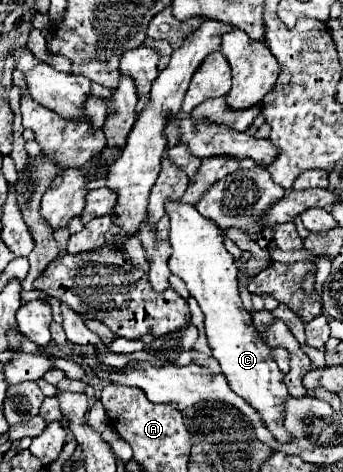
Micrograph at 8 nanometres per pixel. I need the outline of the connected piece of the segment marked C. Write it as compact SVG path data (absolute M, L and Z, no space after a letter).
M167 201L165 203L165 213L171 221L171 227L169 227L169 243L171 243L171 257L169 257L169 269L171 273L179 275L185 283L187 283L187 289L189 293L197 299L203 315L205 315L205 333L207 333L207 341L209 341L209 347L213 349L213 357L219 361L221 365L221 373L225 373L231 389L239 395L239 397L245 397L249 405L253 405L259 413L261 413L261 419L265 421L265 425L269 427L269 431L273 433L275 439L279 441L289 441L291 435L287 431L283 431L283 401L287 399L287 387L283 385L283 373L279 371L277 363L273 361L271 357L271 349L269 345L261 339L261 335L257 333L257 329L253 327L251 323L251 315L243 309L243 303L241 303L241 297L239 297L239 289L237 289L237 265L235 265L235 259L231 257L231 253L225 249L223 245L223 235L221 235L221 229L205 219L193 205L189 203L181 203L181 201Z

